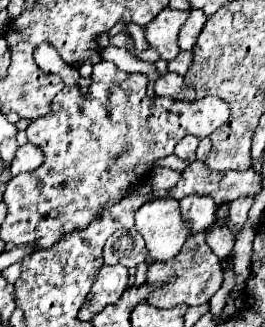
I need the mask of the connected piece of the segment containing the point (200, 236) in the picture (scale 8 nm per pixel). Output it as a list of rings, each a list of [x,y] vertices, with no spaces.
[[[223,203],[217,207],[217,221],[205,231],[205,233],[195,233],[185,241],[185,247],[179,251],[179,255],[175,255],[171,261],[165,263],[151,263],[149,271],[147,271],[147,283],[153,283],[157,289],[147,297],[147,301],[155,307],[175,307],[179,303],[187,303],[187,305],[203,305],[207,303],[213,293],[221,287],[223,283],[223,269],[221,269],[221,261],[219,257],[211,251],[211,247],[207,245],[207,235],[211,229],[215,227],[223,227],[227,223],[227,215],[229,215],[229,205]]]

